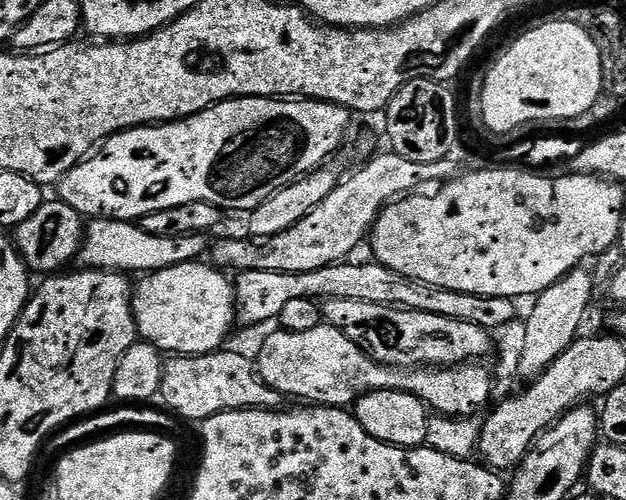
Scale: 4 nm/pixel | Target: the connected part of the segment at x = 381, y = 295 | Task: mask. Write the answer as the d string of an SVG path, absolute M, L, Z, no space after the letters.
M330 263L328 267L313 269L309 273L277 273L276 271L241 271L234 276L234 322L243 327L255 327L258 323L278 320L282 307L297 297L322 301L333 297L349 297L349 301L369 301L386 307L402 307L408 311L437 313L441 317L453 317L457 321L469 321L469 325L498 332L498 327L515 319L516 304L505 297L481 297L473 293L457 293L437 285L407 279L401 273L385 265L368 263Z

